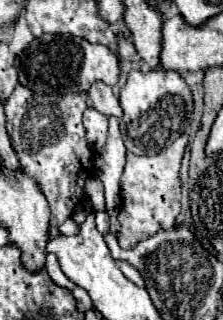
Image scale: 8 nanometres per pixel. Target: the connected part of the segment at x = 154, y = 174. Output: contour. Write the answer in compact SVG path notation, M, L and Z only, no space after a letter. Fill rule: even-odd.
M181 134L165 152L159 152L155 156L135 156L133 152L127 152L127 164L121 176L121 204L117 214L117 220L121 224L117 240L121 248L135 248L139 242L151 238L159 230L171 230L175 226L181 204L179 170L187 142L187 134Z

